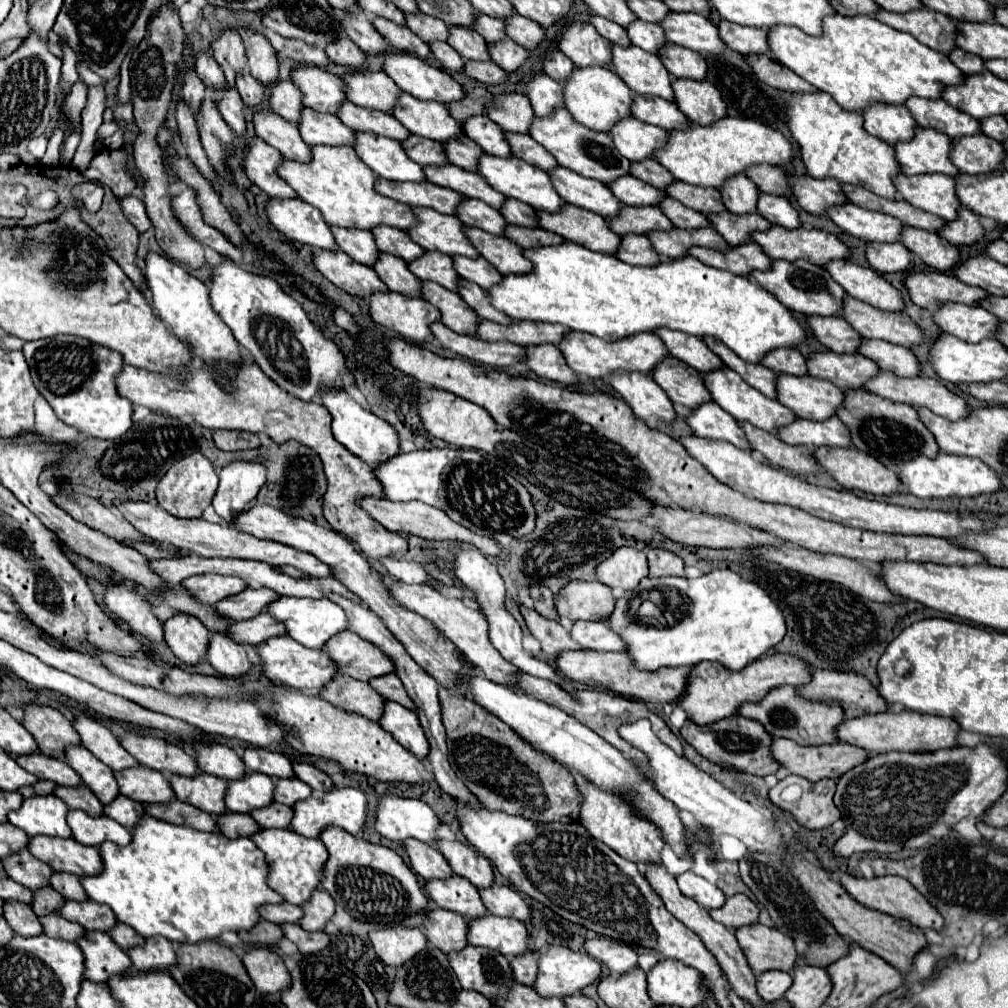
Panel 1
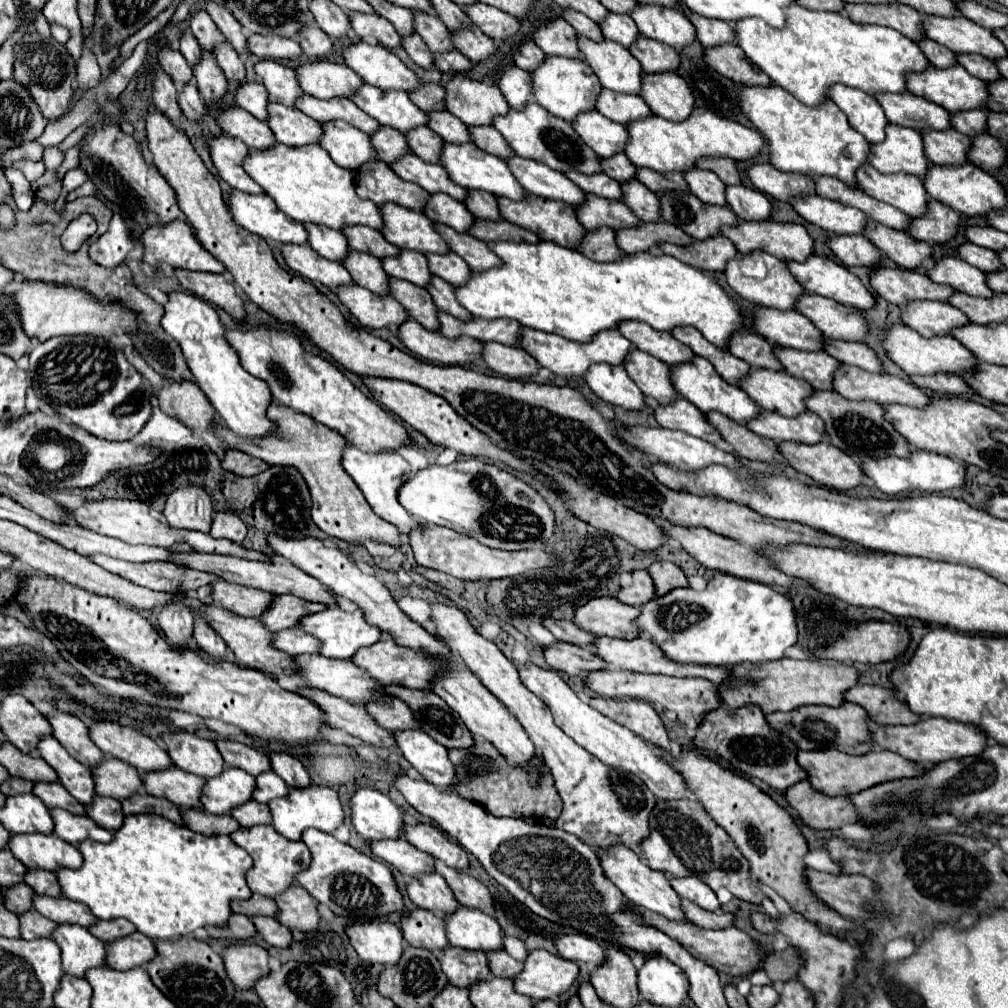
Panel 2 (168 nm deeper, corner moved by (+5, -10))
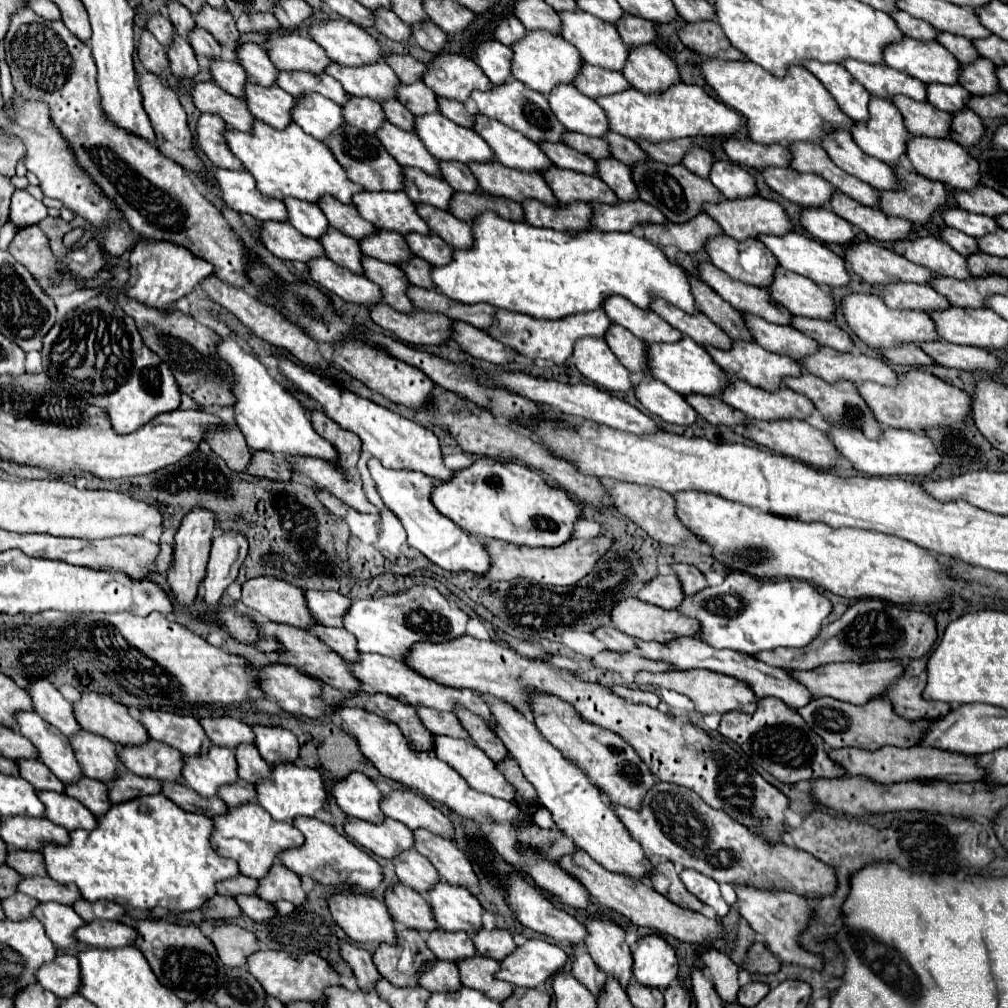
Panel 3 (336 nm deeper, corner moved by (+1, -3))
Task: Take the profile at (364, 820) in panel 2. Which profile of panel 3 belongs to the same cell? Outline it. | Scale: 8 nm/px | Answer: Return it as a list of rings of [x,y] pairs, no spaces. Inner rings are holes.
[[[352,771],[348,777],[334,779],[334,783],[336,785],[330,789],[330,795],[348,817],[372,823],[384,821],[384,813],[380,811],[382,793],[374,781],[370,781],[370,777],[360,771]]]

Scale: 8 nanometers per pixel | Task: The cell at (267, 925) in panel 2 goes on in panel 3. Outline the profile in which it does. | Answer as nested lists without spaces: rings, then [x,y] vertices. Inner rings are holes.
[[[240,895],[240,897],[236,897],[236,903],[238,903],[240,911],[254,921],[268,921],[276,915],[276,907],[256,895]]]

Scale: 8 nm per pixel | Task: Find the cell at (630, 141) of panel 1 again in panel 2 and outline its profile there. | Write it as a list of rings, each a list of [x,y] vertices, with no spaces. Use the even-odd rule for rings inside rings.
[[[584,112],[572,122],[572,126],[580,134],[580,138],[602,158],[620,154],[626,148],[628,130],[618,122],[608,120],[600,112]]]

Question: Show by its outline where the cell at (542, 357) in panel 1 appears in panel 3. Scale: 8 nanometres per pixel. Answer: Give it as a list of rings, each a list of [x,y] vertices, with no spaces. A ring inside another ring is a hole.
[[[454,321],[454,325],[452,325],[452,339],[468,355],[472,355],[476,359],[484,359],[484,361],[494,363],[494,365],[510,363],[516,357],[516,353],[512,349],[504,347],[500,341],[492,339],[482,329],[476,329],[476,327],[466,325],[462,321],[458,321],[458,323]]]

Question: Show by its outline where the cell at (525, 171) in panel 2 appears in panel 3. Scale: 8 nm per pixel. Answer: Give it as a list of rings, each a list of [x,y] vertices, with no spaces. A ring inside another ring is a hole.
[[[476,113],[474,131],[480,133],[480,137],[488,141],[488,145],[492,145],[496,161],[506,167],[540,173],[552,165],[552,161],[540,151],[534,141],[528,141],[528,137],[524,137],[522,133],[504,127],[504,123],[492,121],[482,113]]]

